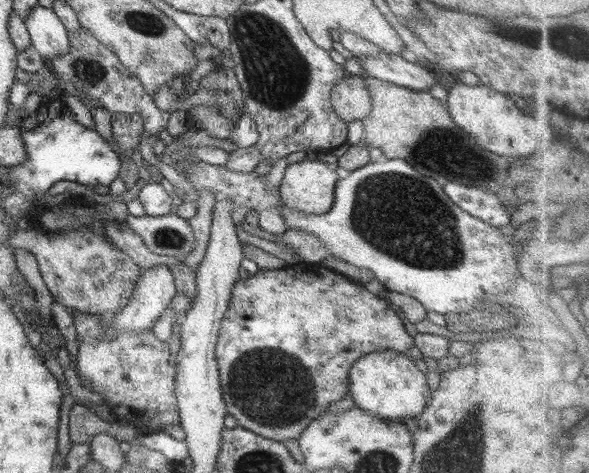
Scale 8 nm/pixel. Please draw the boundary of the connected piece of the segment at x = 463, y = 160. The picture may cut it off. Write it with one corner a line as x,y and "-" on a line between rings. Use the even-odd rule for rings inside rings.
363,76
363,79
373,100
373,109
361,120
365,130
363,141
370,148
380,148
384,158
404,158
412,162
412,166
418,172
424,172
424,176
432,176
440,184
444,184
444,176
448,176
450,182
456,180
458,184
468,184
468,186
483,188
498,194
498,190
506,182
504,172
507,172
506,168
508,168
510,158
496,156
494,152
488,152
488,149
480,152
472,136
468,136
468,132
456,126
444,101
438,100
429,91
413,91
373,77

